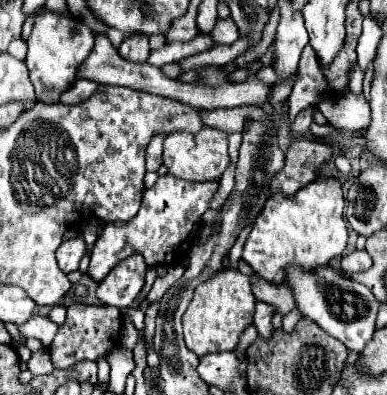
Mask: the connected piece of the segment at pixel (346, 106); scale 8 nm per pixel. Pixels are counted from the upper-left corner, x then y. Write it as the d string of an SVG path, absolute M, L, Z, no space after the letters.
M346 93L336 101L318 103L318 111L328 119L328 123L342 131L362 131L370 125L370 105L364 95Z

